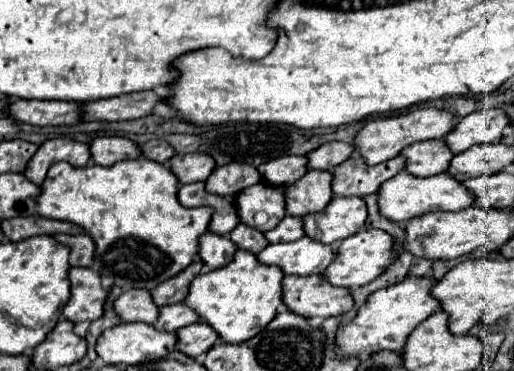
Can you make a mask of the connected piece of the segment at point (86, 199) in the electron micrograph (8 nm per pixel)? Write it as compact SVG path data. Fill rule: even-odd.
M138 158L138 160L126 160L126 162L118 162L116 166L96 166L96 164L88 164L84 168L72 168L70 164L58 162L56 166L52 166L48 170L48 176L44 180L44 184L40 186L40 194L36 198L36 214L42 218L52 218L52 220L66 220L72 222L76 226L80 226L92 240L94 240L94 270L100 270L100 276L110 278L114 286L120 286L122 290L130 290L130 288L146 288L152 290L156 284L176 276L178 272L182 272L188 264L192 264L194 256L198 254L198 238L208 230L208 220L212 218L212 208L184 208L178 200L176 200L176 192L178 192L178 184L176 184L176 176L172 176L168 172L168 168L164 164L146 160L146 158Z

